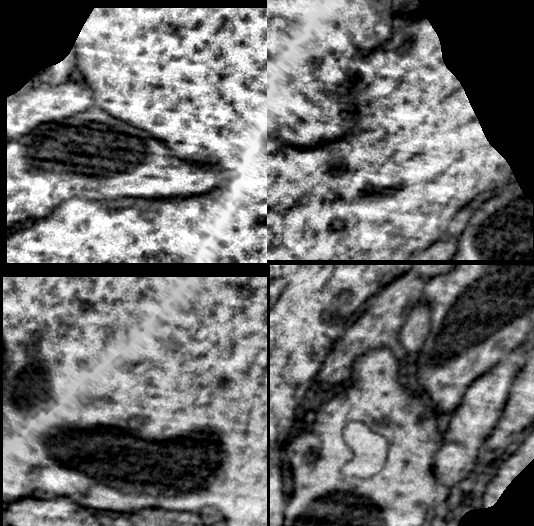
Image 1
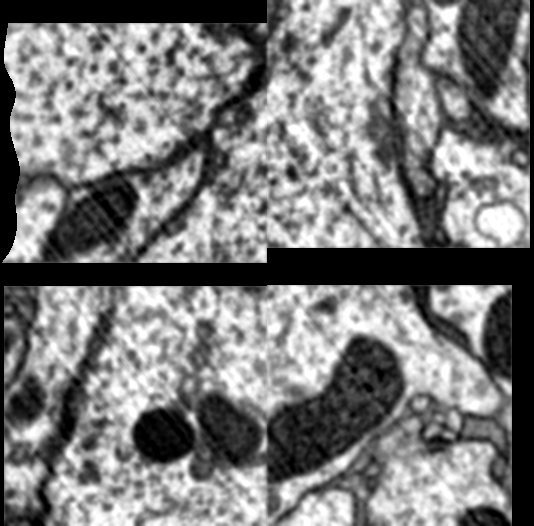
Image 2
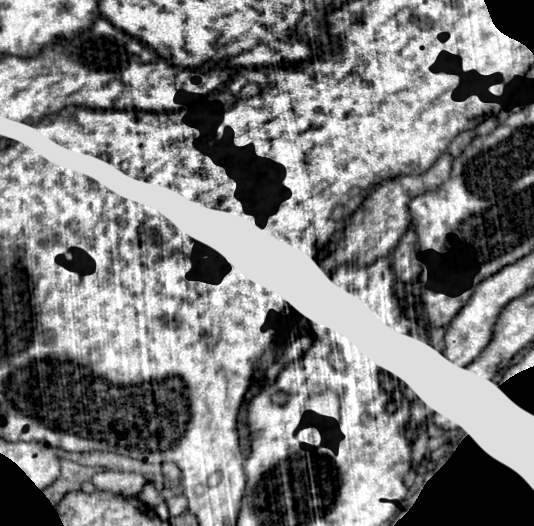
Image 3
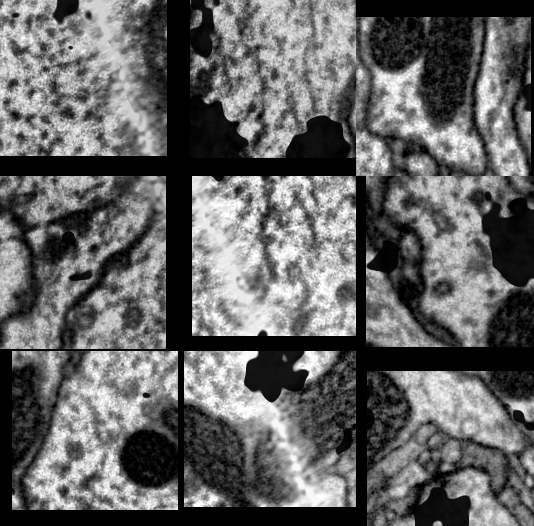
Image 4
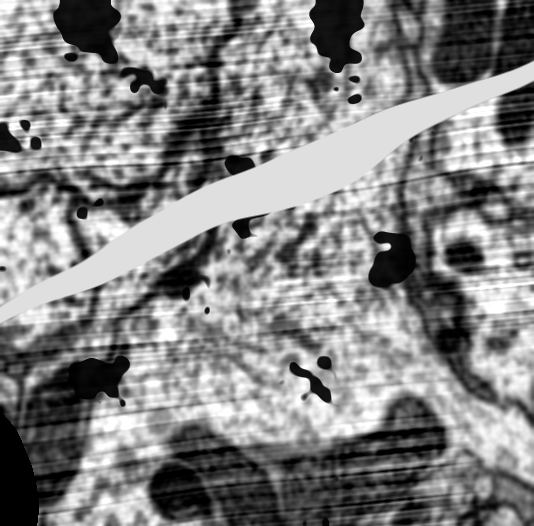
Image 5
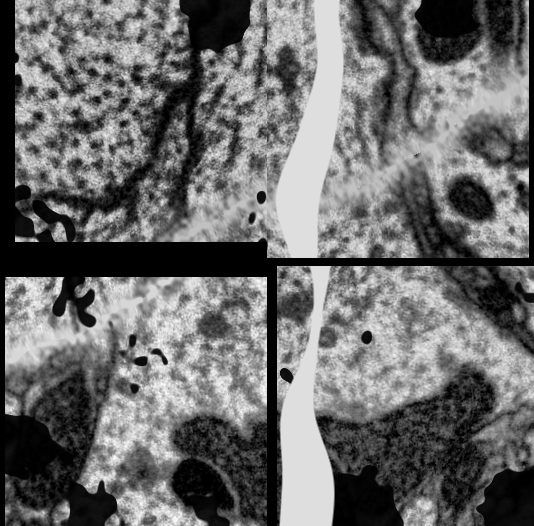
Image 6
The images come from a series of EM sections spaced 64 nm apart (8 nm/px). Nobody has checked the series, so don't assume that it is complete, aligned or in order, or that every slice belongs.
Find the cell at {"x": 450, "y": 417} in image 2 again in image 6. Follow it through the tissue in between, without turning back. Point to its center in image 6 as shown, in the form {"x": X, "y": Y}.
{"x": 533, "y": 439}

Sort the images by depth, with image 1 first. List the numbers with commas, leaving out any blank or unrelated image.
1, 2, 3, 4, 5, 6

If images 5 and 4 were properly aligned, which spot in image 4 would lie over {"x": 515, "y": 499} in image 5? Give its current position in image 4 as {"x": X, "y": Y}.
{"x": 483, "y": 464}

